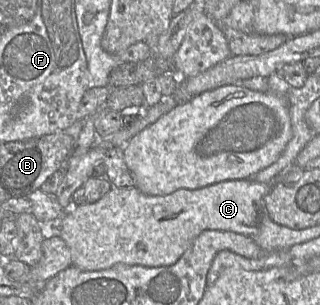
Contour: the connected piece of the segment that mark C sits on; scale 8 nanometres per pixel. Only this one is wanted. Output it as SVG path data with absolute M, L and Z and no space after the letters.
M253 178L226 180L198 189L182 188L161 196L146 195L135 186L112 187L96 202L72 206L54 225L70 249L72 265L83 271L109 269L117 263L146 267L170 266L205 230L232 231L251 237L258 234L264 196L270 188L271 184L260 183Z

